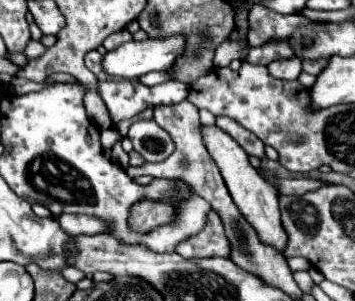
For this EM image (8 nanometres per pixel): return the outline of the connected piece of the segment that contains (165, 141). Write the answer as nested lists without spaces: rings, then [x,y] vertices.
[[[136,121],[128,129],[128,139],[146,161],[164,161],[172,153],[172,139],[156,121]]]

